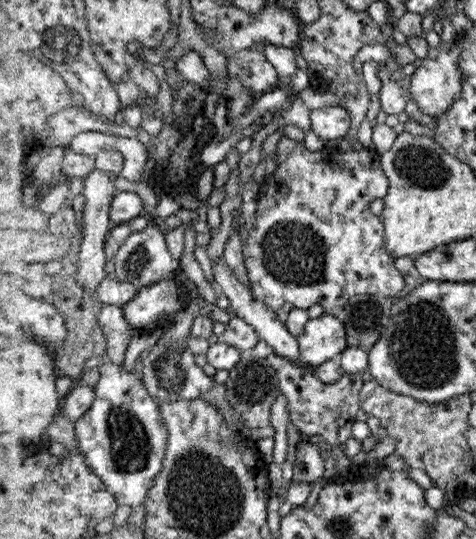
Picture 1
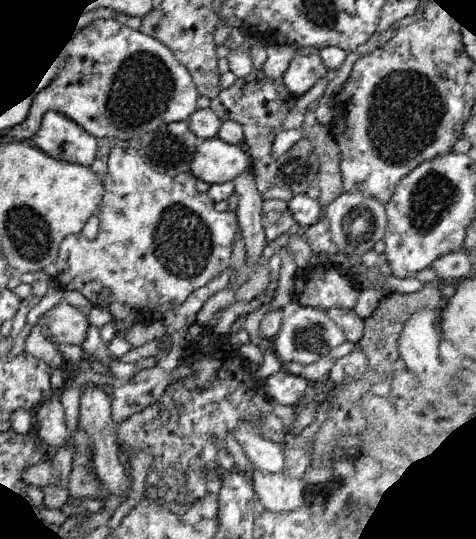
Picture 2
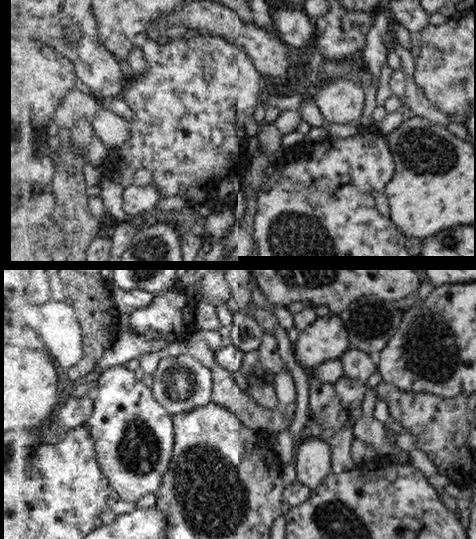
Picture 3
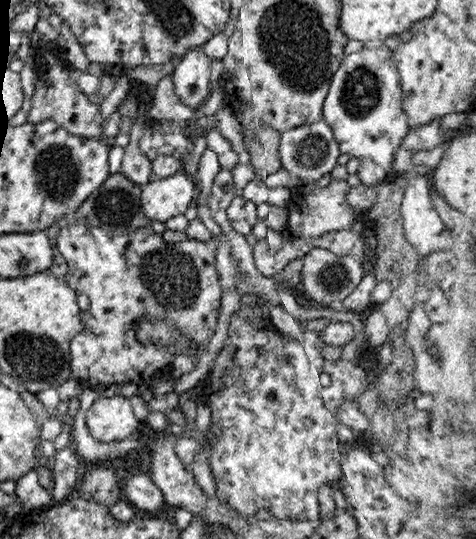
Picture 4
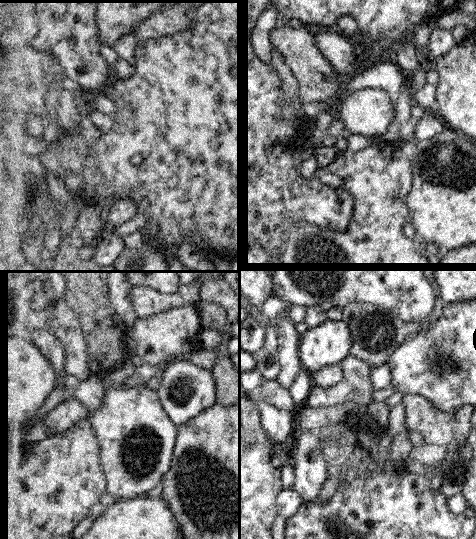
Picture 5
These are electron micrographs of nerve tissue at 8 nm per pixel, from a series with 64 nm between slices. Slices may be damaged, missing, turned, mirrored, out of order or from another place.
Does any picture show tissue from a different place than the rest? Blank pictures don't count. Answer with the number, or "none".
none

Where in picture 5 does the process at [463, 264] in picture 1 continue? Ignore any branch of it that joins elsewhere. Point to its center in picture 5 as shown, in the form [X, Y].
[466, 277]

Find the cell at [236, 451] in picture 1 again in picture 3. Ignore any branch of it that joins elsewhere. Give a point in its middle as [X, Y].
[227, 490]

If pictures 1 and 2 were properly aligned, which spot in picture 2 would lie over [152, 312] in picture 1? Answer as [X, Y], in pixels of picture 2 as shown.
[332, 290]

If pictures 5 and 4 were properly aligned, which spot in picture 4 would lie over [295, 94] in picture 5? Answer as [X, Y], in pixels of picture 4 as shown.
[177, 443]

